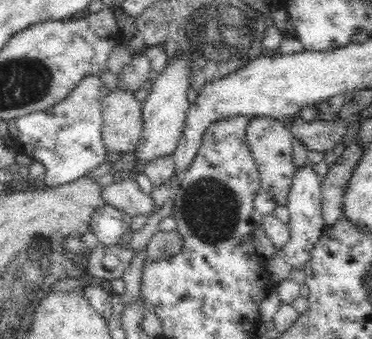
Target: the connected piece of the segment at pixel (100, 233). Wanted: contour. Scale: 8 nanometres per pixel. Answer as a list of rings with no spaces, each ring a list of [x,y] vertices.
[[[102,205],[92,213],[90,231],[104,245],[123,244],[123,240],[131,234],[132,216],[111,205]]]

